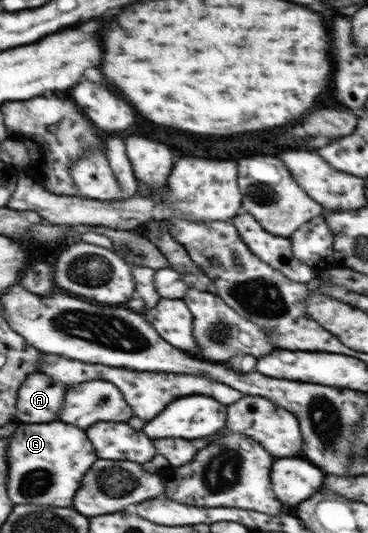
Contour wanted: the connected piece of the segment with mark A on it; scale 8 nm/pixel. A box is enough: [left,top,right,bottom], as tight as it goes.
[16,372,72,424]

